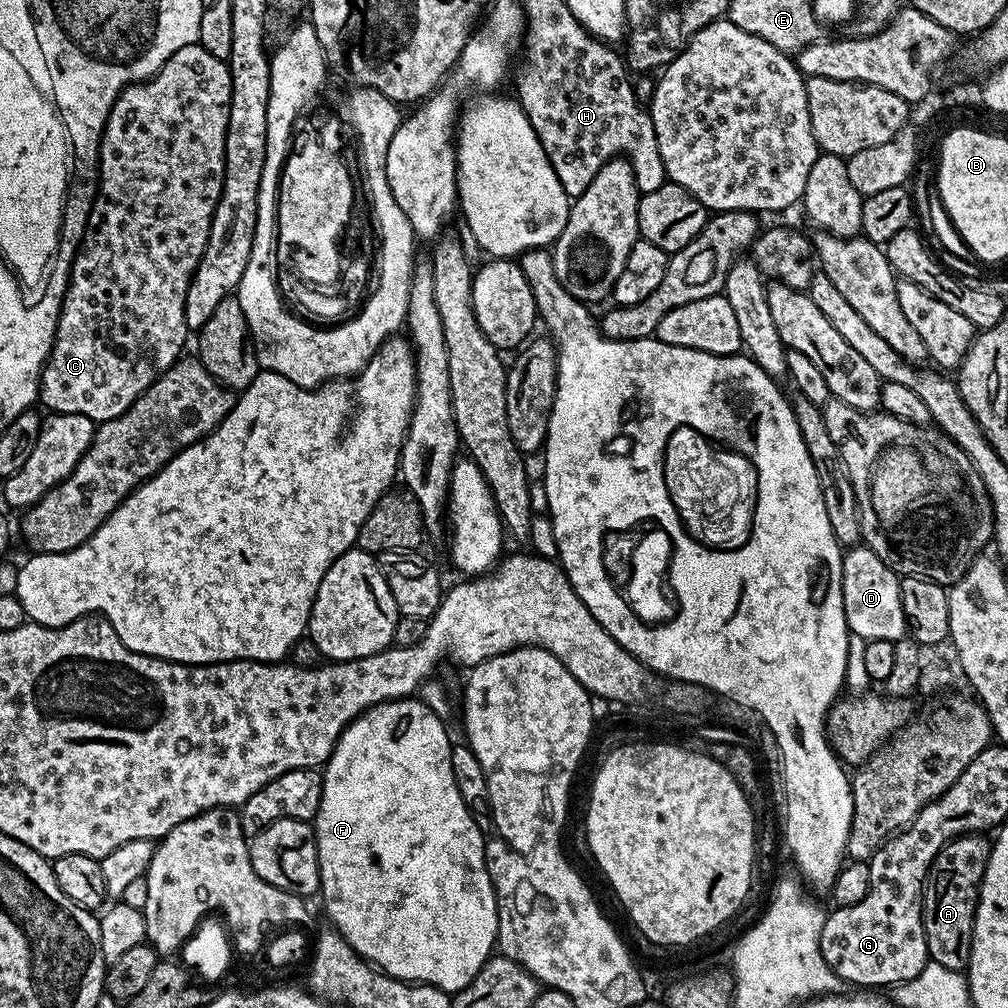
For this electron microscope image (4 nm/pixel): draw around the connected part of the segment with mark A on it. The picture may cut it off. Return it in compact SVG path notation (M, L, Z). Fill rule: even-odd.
M987 835L959 836L936 855L934 862L928 868L928 876L924 879L924 907L922 909L928 958L938 962L938 966L946 966L946 970L964 972L967 969L972 942L976 939L976 907L980 897L980 883L986 874L986 862L991 853L992 845Z

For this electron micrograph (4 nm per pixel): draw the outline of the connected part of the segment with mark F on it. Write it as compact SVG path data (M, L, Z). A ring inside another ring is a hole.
M405 698L403 700L388 700L385 704L379 704L373 708L368 708L358 719L353 720L348 725L348 729L340 735L338 742L334 746L332 756L328 759L328 763L323 765L322 775L324 785L322 786L322 798L320 805L316 811L316 819L314 827L316 830L316 845L318 846L318 862L320 863L320 890L319 895L324 896L324 908L328 911L328 916L333 920L335 931L342 934L342 938L346 938L346 942L351 946L362 959L368 961L369 964L375 966L379 971L385 972L388 976L393 976L396 980L406 980L413 984L429 984L430 986L438 986L442 991L455 994L461 992L465 986L478 974L478 970L482 970L482 966L488 961L488 957L493 955L494 949L497 947L496 935L498 934L498 910L496 909L496 895L494 894L494 886L492 879L488 873L486 866L486 858L484 857L484 849L486 847L486 836L483 836L481 825L470 814L469 804L464 801L462 794L458 794L458 786L454 782L454 770L452 769L452 750L453 741L448 741L448 732L444 729L445 721L441 717L436 716L434 710L430 709L419 698Z

